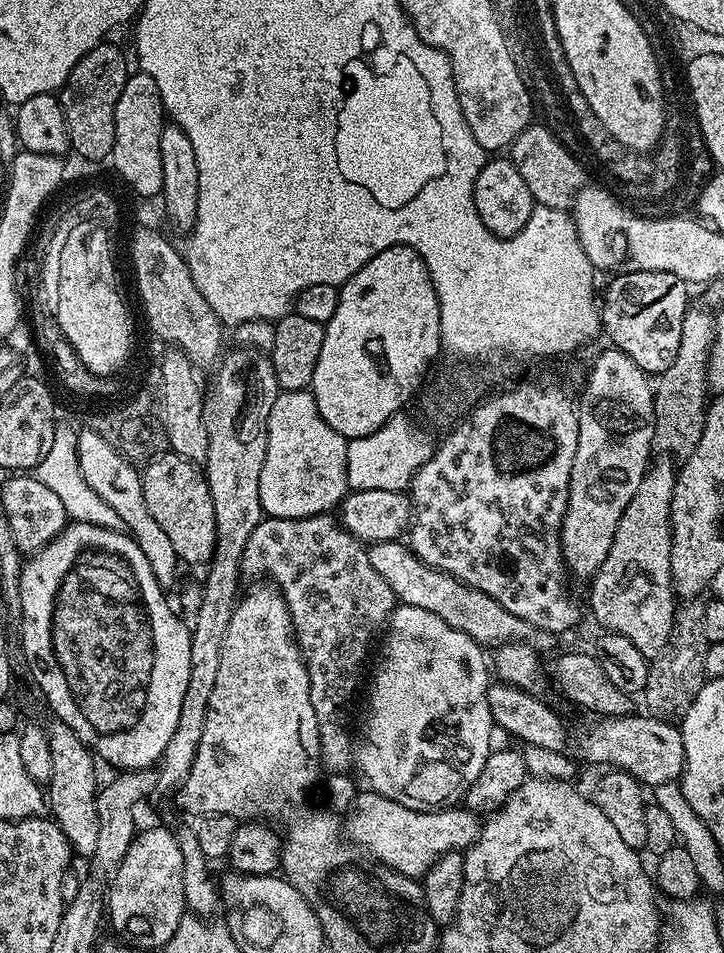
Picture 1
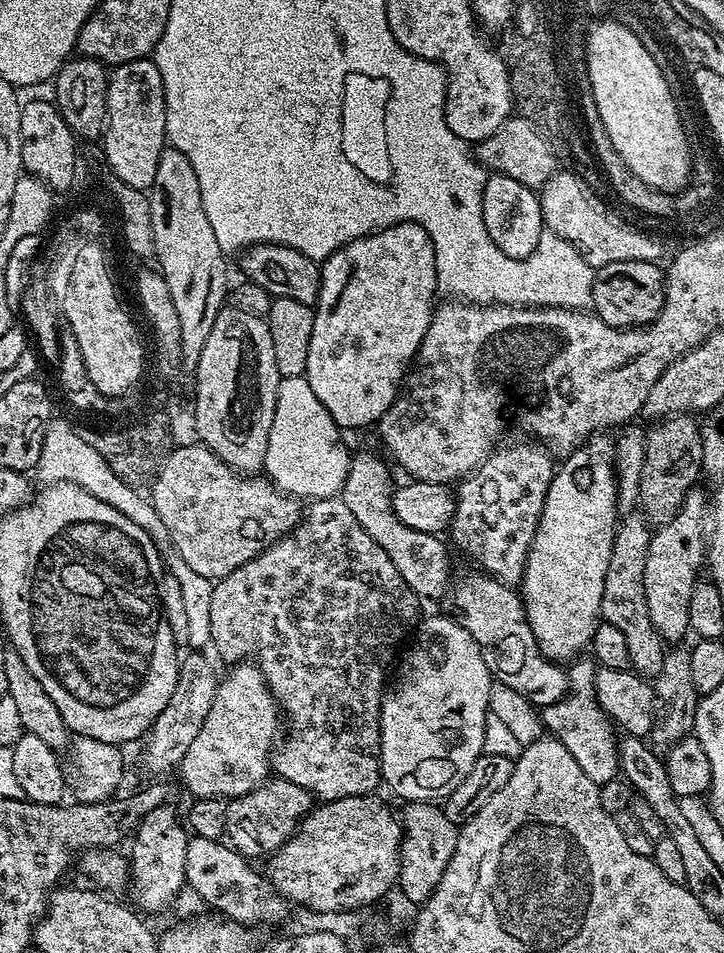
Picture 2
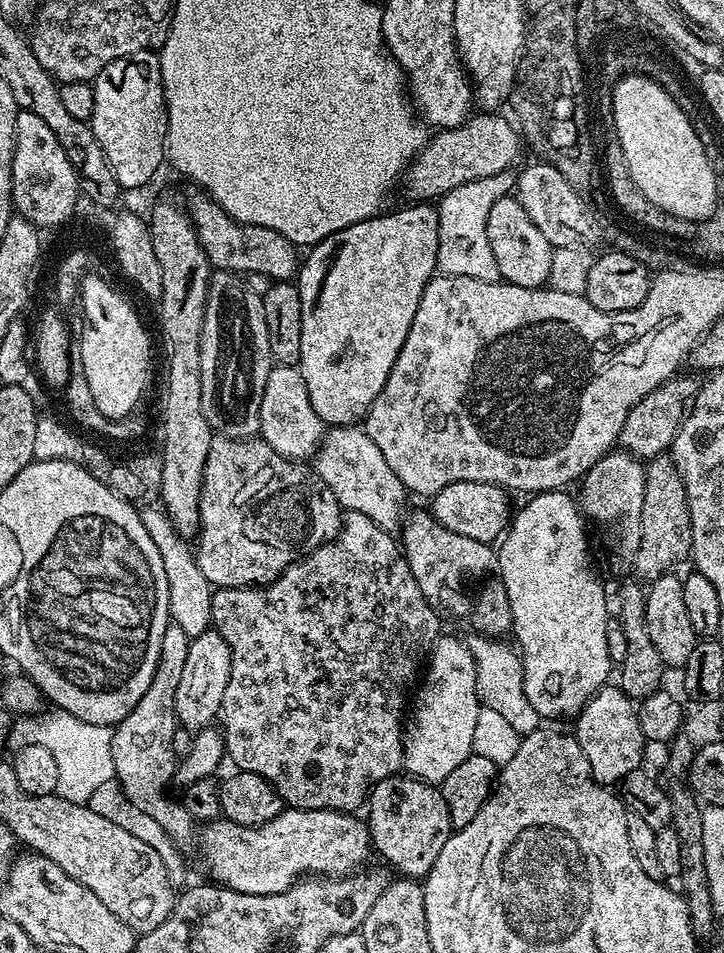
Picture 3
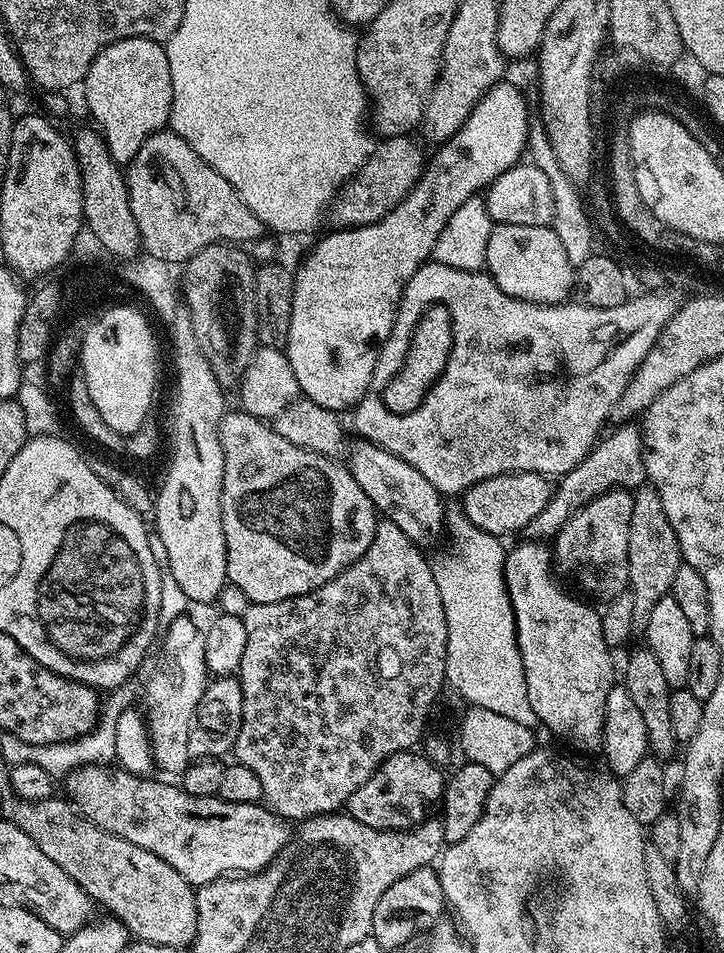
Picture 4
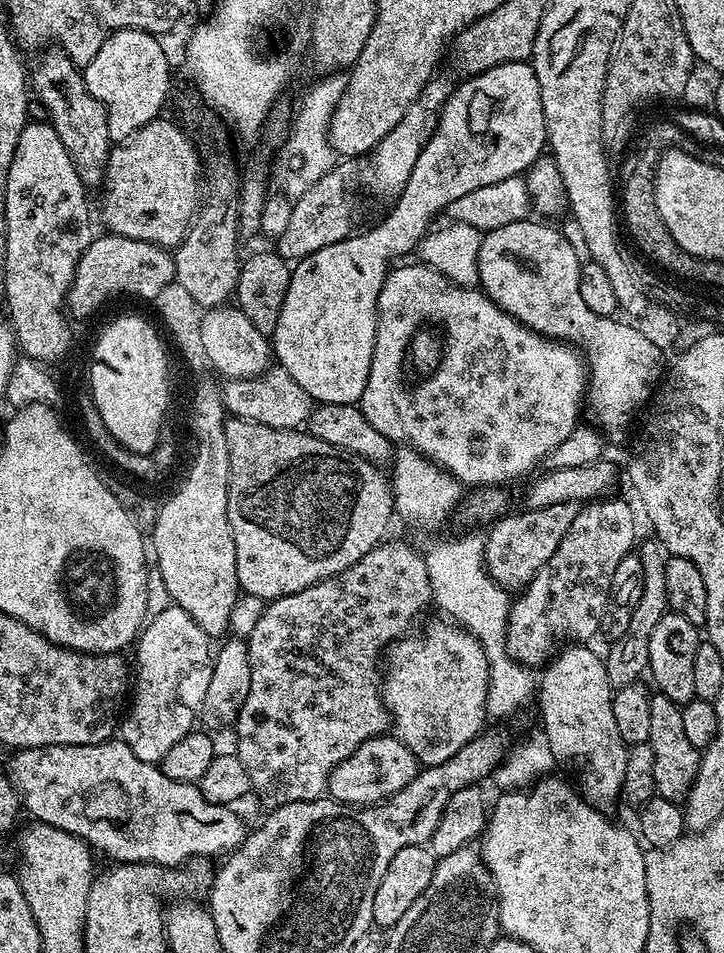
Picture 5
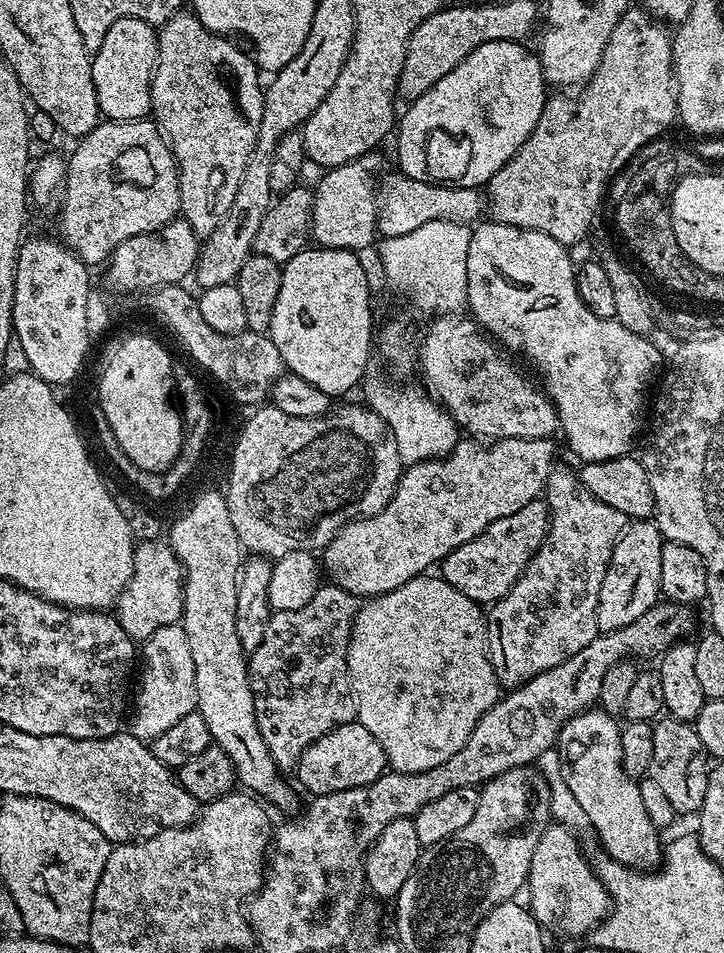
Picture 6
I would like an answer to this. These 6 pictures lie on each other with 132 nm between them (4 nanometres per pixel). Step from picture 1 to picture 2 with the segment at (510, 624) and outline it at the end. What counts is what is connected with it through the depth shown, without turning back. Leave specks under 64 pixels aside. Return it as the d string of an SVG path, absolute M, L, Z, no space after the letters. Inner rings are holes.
M368 452L351 457L342 499L346 502L346 506L350 506L354 518L358 518L358 526L362 526L362 530L366 530L366 534L370 534L370 538L374 538L374 542L378 542L378 546L386 550L390 562L398 566L398 574L402 574L406 586L414 590L416 596L428 601L436 600L441 595L441 599L449 591L450 581L453 579L452 564L448 561L449 549L446 544L444 549L444 544L440 541L443 539L439 535L422 530L410 530L406 522L398 522L392 505L393 491L392 476L378 457L371 456Z

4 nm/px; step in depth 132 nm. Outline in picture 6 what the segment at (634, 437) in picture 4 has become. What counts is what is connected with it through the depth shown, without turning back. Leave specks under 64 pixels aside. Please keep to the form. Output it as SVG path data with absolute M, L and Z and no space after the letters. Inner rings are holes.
M541 498L534 502L526 502L518 514L510 514L506 518L498 518L482 534L470 538L470 542L462 542L458 550L450 550L446 558L438 565L439 575L454 590L466 594L466 598L481 606L491 606L500 600L518 582L518 578L526 570L530 558L542 546L548 533L548 502Z

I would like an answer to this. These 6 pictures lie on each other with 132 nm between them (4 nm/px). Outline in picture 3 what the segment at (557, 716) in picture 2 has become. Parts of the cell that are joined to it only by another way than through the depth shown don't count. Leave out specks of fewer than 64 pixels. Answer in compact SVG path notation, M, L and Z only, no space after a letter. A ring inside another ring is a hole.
M609 682L599 688L584 704L579 716L575 717L574 735L586 762L590 762L592 777L605 786L619 785L626 774L641 767L644 760L646 741L642 734L637 705L615 683Z

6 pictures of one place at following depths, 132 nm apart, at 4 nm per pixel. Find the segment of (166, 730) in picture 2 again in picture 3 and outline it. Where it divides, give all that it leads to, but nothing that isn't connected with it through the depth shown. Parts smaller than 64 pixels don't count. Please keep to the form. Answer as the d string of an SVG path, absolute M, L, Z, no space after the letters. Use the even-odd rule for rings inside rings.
M209 628L192 639L187 651L185 669L182 679L175 687L176 719L181 727L188 727L192 732L211 725L220 713L222 697L226 694L227 683L230 682L230 666L232 655L230 648L216 629Z

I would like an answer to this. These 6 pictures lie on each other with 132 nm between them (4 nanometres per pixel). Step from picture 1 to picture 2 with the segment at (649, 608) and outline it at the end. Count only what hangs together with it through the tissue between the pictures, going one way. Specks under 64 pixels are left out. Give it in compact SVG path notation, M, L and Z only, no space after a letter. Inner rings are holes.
M628 514L619 521L616 541L610 554L610 566L606 566L606 582L602 586L600 607L603 623L618 626L626 638L626 646L630 649L631 671L645 678L655 678L659 674L666 651L665 641L654 630L654 622L650 622L650 610L646 606L644 575L646 550L651 541L650 524L643 515Z

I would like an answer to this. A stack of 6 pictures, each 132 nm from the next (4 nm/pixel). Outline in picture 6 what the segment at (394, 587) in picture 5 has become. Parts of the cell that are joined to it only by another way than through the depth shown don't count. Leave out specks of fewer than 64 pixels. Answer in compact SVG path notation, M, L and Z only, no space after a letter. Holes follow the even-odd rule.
M321 586L314 598L298 610L273 611L258 650L248 656L248 681L254 696L258 730L266 750L282 770L292 770L296 760L318 738L356 720L356 703L348 686L348 643L358 607L357 597L335 586Z

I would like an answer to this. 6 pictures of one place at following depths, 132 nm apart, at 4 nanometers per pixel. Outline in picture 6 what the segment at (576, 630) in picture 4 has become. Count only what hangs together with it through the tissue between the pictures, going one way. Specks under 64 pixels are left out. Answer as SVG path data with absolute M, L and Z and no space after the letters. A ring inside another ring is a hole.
M593 706L586 712L580 712L574 718L570 718L560 732L558 741L560 763L566 778L566 786L570 786L574 798L578 798L582 810L586 810L586 815L590 817L590 828L596 839L599 840L600 847L607 852L610 858L614 858L620 864L627 864L641 870L652 870L662 860L661 833L654 826L654 822L650 822L650 814L646 814L639 783L626 774L620 761L622 758L620 729L621 725L618 723L617 717L605 712L599 706Z

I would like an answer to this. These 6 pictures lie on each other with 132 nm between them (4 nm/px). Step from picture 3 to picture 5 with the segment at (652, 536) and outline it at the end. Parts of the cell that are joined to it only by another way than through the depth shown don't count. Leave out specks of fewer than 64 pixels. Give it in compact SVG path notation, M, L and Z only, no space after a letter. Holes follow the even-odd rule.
M649 538L641 539L638 544L638 555L642 562L642 595L638 598L638 606L630 614L630 626L626 626L626 634L622 634L617 640L611 641L607 646L608 656L603 657L606 666L606 678L610 678L613 689L621 688L627 684L635 684L645 675L648 659L650 658L650 634L654 626L669 611L668 599L666 598L666 562L669 551L662 541ZM640 548L640 549L639 549Z

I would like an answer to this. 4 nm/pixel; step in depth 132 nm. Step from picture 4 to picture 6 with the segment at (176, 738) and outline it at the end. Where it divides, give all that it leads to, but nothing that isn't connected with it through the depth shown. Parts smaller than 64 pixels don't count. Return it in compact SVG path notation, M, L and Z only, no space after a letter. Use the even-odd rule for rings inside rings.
M181 625L160 627L148 636L140 650L137 682L128 718L128 730L132 736L151 742L186 714L195 711L197 683L194 681L193 655Z

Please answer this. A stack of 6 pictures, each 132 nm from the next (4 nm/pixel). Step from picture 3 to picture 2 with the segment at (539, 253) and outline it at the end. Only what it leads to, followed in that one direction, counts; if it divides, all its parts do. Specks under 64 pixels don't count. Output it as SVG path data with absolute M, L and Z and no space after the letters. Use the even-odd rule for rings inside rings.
M492 174L484 181L482 190L482 218L486 222L486 234L494 241L494 246L506 254L506 258L525 260L534 250L541 247L543 236L546 236L542 206L539 195L533 189L522 186L506 174Z

